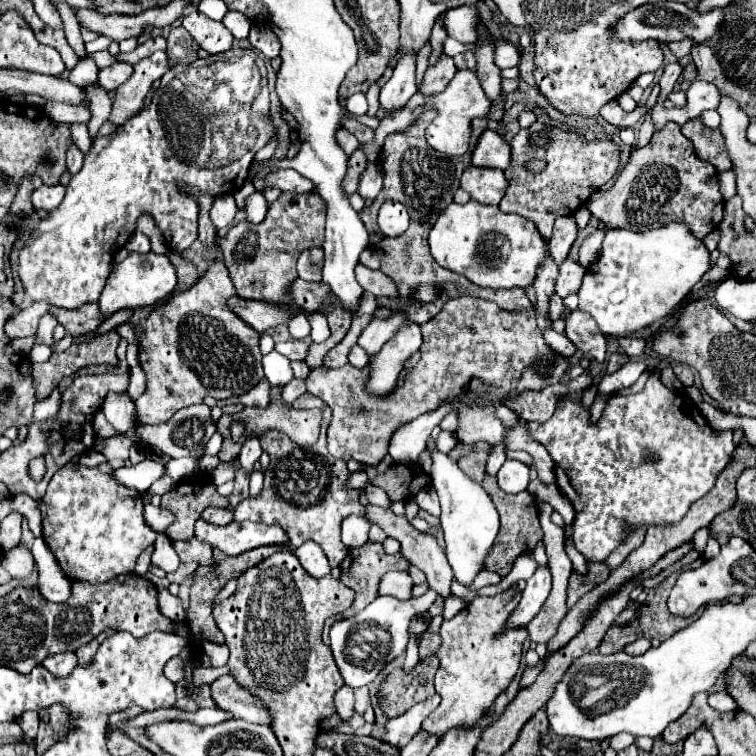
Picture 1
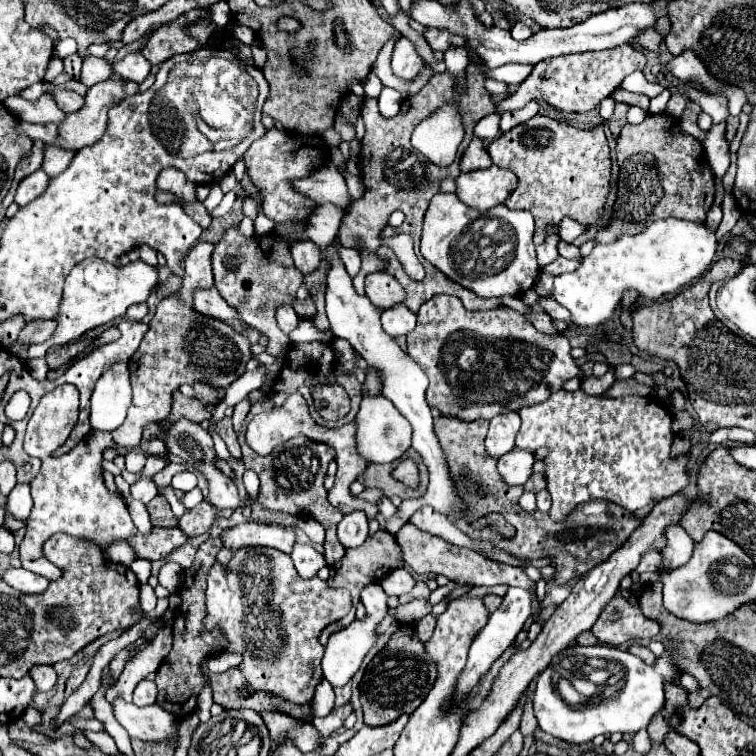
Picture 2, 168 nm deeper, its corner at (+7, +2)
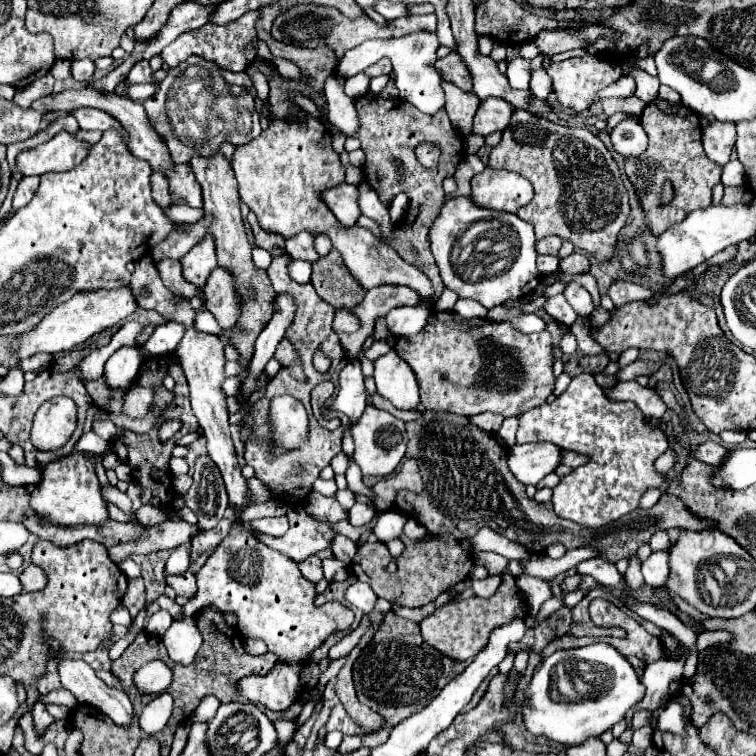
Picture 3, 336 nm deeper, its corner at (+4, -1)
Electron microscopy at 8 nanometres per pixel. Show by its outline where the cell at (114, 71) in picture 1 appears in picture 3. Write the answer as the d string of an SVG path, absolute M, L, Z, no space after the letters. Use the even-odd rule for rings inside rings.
M85 58L85 60L75 60L75 62L71 64L73 78L79 80L79 82L89 82L89 80L93 78L95 70L97 70L97 68L95 68L95 62L89 60L89 58Z

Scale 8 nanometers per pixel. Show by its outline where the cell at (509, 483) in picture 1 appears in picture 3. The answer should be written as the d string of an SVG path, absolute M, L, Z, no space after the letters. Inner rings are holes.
M549 442L535 444L515 444L509 450L509 470L523 484L537 484L549 472L553 472L561 462L561 448Z

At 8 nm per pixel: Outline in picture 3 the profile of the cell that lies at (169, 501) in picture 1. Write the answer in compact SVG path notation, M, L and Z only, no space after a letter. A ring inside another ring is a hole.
M145 504L135 512L137 520L145 526L153 526L153 524L161 524L165 520L169 520L169 514L161 508L161 506L153 506L153 504Z

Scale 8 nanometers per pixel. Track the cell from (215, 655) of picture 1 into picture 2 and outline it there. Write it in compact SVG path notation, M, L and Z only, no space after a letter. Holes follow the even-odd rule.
M204 687L202 693L198 695L198 703L196 703L196 717L200 719L200 723L206 723L210 719L210 707L212 707L212 691L210 687Z

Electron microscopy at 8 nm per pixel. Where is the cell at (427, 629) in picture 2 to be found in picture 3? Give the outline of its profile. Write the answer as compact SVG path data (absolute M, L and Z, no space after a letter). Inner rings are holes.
M479 552L475 555L475 563L484 566L489 575L503 576L503 584L499 586L499 590L489 600L467 598L461 602L445 604L445 606L437 608L433 614L429 614L427 618L423 618L423 622L421 622L423 640L453 660L473 658L487 644L489 632L493 628L497 628L497 624L507 624L515 616L517 604L525 604L523 594L515 586L515 578L505 572L507 558L503 558L495 552Z

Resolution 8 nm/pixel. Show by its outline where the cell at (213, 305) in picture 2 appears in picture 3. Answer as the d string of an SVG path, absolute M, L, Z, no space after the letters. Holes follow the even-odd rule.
M161 260L161 262L155 262L159 272L161 272L161 278L163 278L163 284L179 298L193 298L193 296L199 296L201 302L203 302L203 308L205 308L205 292L203 288L187 282L183 278L183 270L181 270L181 262L179 260Z

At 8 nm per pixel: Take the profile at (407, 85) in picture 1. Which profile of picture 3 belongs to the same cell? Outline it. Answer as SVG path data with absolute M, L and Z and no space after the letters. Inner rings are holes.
M413 32L403 38L395 38L395 40L365 40L363 44L345 52L336 72L344 78L349 78L375 64L379 59L387 57L393 64L393 72L395 72L399 90L398 98L405 102L411 102L415 108L419 108L425 114L433 114L445 106L441 78L435 68L437 48L439 48L439 40L431 32Z

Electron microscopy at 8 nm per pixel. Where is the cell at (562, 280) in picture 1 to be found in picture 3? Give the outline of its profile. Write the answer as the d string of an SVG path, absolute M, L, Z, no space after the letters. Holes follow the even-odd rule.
M573 252L567 258L561 258L561 266L559 266L565 274L581 274L589 270L589 260L577 252Z

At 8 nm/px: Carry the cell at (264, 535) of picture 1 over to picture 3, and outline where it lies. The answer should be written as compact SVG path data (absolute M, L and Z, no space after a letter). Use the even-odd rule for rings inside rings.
M289 506L286 515L290 518L291 527L285 536L275 538L261 532L253 532L253 534L263 544L269 544L269 548L285 554L295 562L301 562L313 556L315 552L329 548L329 542L335 536L335 532L329 526L309 518L300 506Z

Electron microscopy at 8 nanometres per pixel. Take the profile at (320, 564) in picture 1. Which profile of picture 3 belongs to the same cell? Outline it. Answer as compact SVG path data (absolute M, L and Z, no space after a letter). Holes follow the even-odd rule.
M309 556L305 558L303 562L299 562L299 568L303 572L303 576L307 580L313 580L313 582L319 582L323 578L323 566L321 566L321 560L317 556Z

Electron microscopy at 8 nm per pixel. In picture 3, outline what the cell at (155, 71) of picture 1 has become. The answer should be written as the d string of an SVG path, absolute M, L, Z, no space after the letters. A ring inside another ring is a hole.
M61 130L49 142L37 148L25 150L17 156L17 168L23 176L41 176L45 172L65 172L81 164L93 144L77 138L75 134Z

